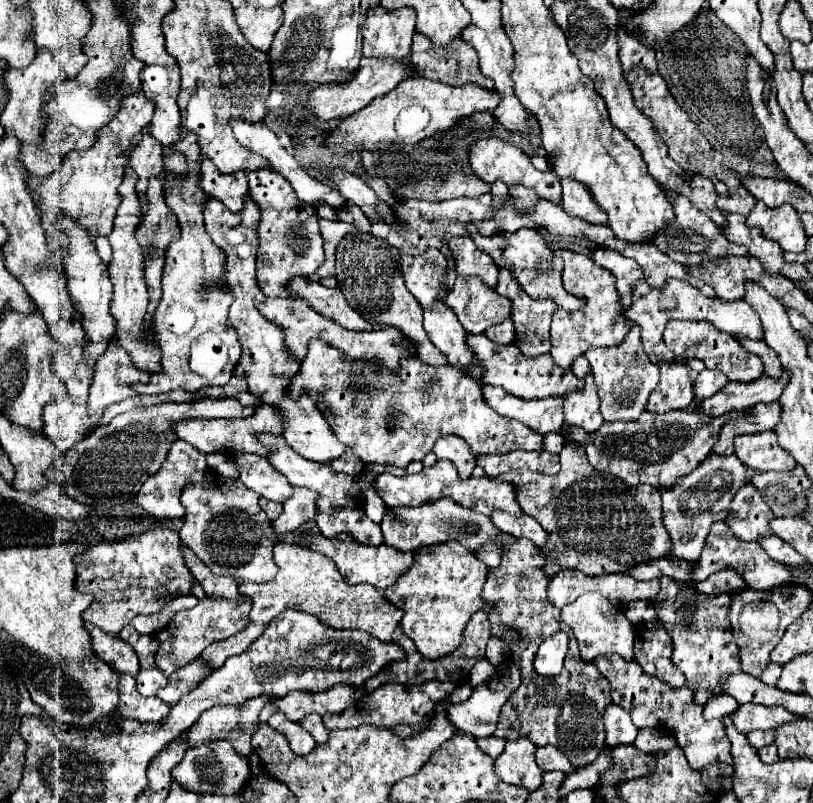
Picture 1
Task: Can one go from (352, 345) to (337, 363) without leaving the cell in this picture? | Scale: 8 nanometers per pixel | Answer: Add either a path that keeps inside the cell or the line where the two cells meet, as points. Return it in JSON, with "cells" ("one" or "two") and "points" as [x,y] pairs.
{"cells":"two","points":[[321,340],[324,340],[324,343],[330,344],[333,348],[338,348],[348,359],[376,360]]}

